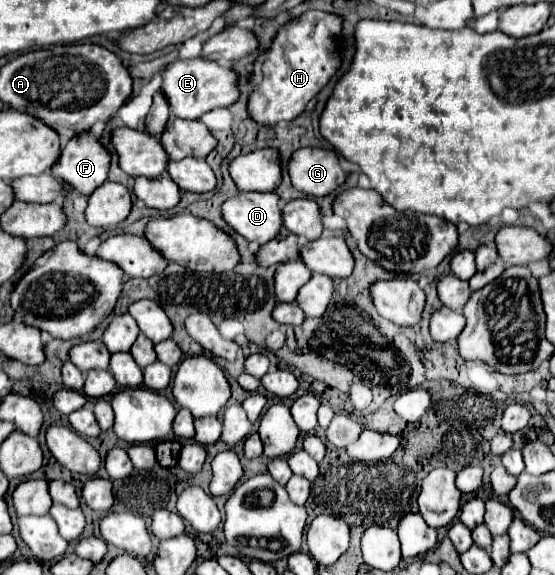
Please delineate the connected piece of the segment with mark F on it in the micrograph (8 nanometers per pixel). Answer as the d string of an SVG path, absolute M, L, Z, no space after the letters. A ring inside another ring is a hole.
M83 131L69 139L53 173L63 179L71 191L91 195L107 181L111 153L103 147L97 135Z

